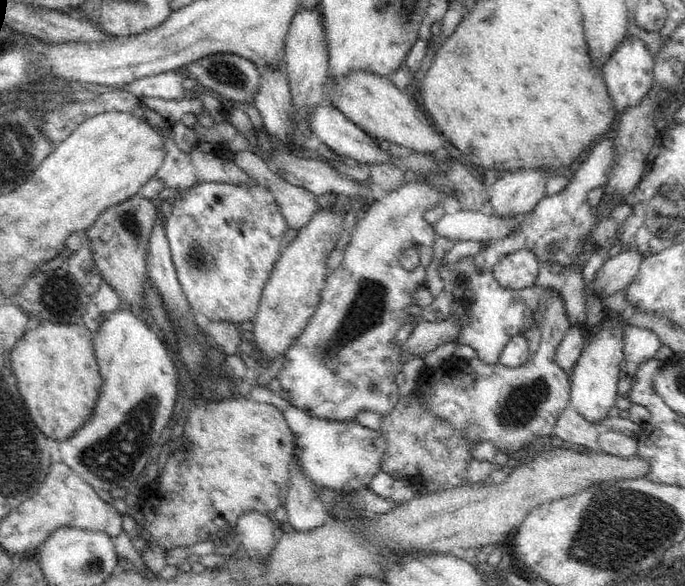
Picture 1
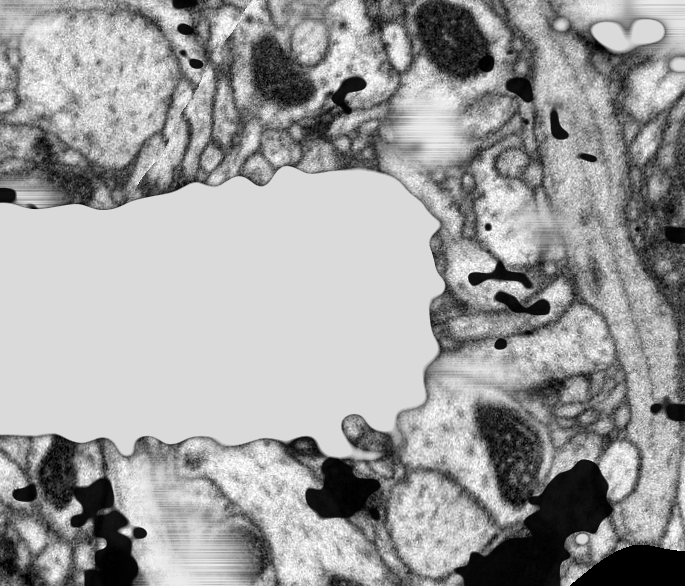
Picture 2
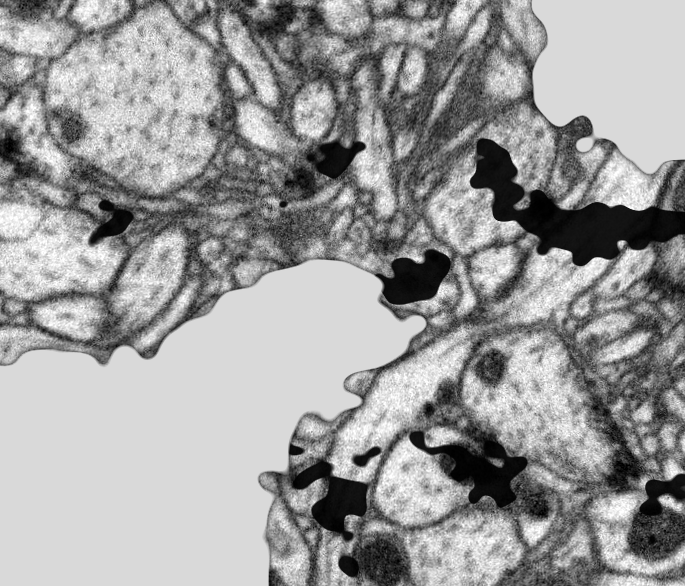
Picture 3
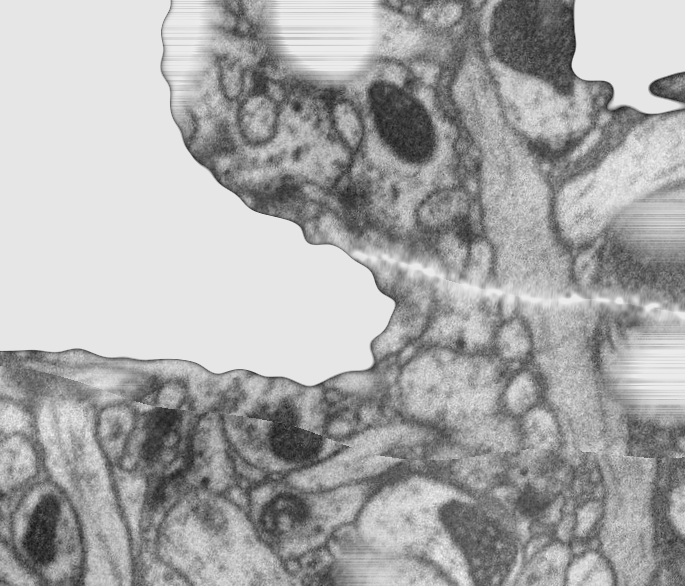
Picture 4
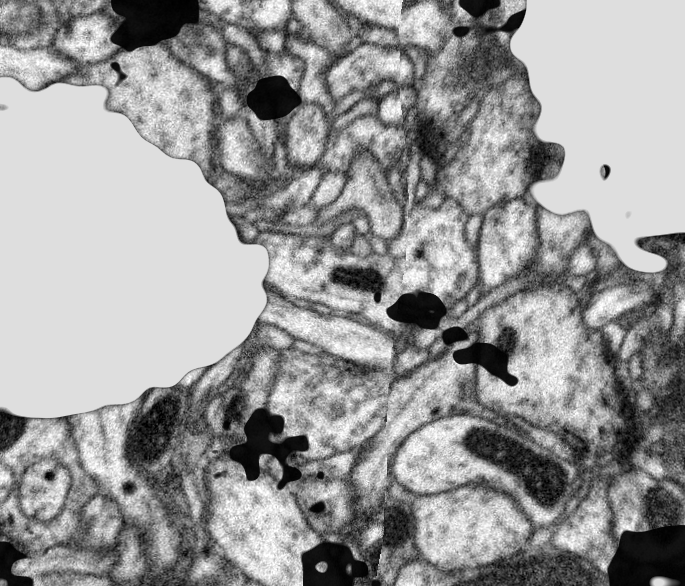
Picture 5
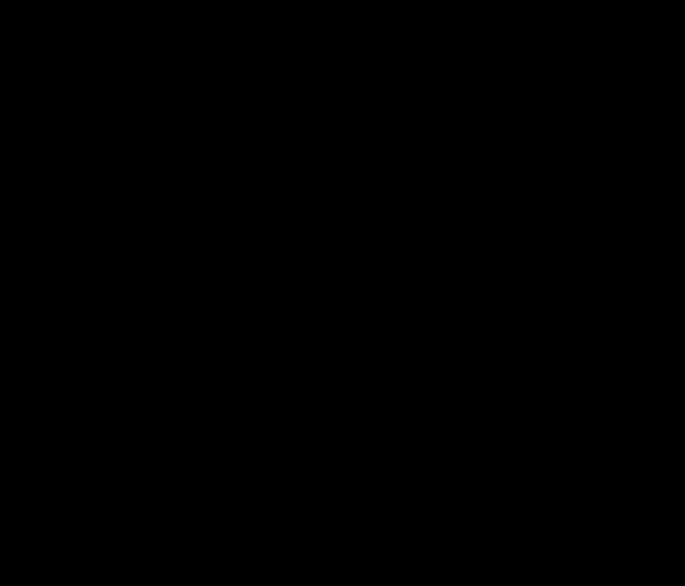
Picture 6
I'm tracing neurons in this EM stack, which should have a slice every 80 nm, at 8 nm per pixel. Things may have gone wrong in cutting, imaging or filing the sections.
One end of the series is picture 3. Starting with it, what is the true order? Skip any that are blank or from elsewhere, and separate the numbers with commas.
3, 5, 1, 4, 2

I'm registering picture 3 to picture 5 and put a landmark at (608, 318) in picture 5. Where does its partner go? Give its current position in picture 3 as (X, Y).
(592, 367)

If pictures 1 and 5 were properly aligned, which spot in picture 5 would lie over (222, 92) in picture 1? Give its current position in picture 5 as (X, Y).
(175, 428)

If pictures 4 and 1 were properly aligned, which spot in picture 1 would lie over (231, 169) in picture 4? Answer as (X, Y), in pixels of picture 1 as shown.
(476, 248)

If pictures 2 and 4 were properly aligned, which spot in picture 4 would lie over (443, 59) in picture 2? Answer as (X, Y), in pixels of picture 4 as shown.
(395, 144)

